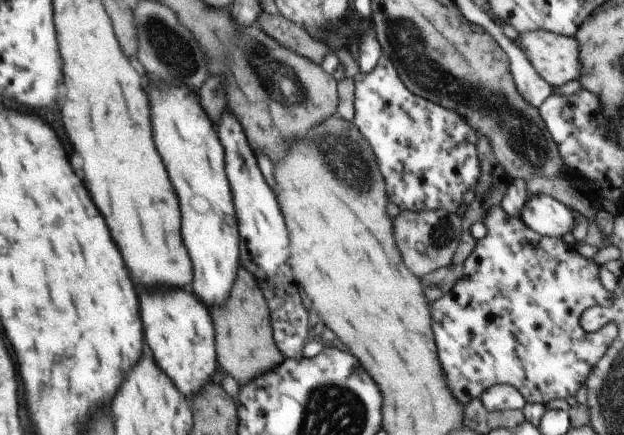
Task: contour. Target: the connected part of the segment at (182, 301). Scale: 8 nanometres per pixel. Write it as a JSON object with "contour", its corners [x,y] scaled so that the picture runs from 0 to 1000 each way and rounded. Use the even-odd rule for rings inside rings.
{"contour":[[[293,662],[226,667],[226,736],[232,736],[232,791],[252,828],[252,841],[277,874],[298,917],[316,906],[348,837],[332,708]]]}

